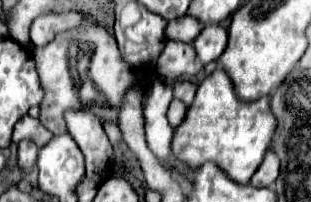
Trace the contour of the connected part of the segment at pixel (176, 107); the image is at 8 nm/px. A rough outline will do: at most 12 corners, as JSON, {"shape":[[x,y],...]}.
{"shape":[[173,100],[167,112],[169,124],[175,126],[183,120],[187,106]]}

